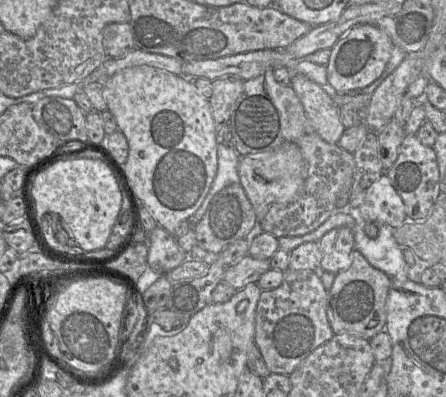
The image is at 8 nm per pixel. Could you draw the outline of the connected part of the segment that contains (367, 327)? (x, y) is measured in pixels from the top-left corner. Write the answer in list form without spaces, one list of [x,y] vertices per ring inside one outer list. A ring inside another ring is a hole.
[[[355,249],[351,264],[345,270],[336,274],[331,289],[328,291],[327,316],[333,333],[349,333],[370,340],[378,333],[385,331],[387,321],[386,302],[391,282],[391,277],[373,267]]]

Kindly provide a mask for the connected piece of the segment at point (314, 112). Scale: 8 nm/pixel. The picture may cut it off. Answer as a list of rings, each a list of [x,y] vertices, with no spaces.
[[[293,73],[291,86],[319,136],[327,143],[338,144],[346,128],[340,120],[332,92],[297,73]]]

